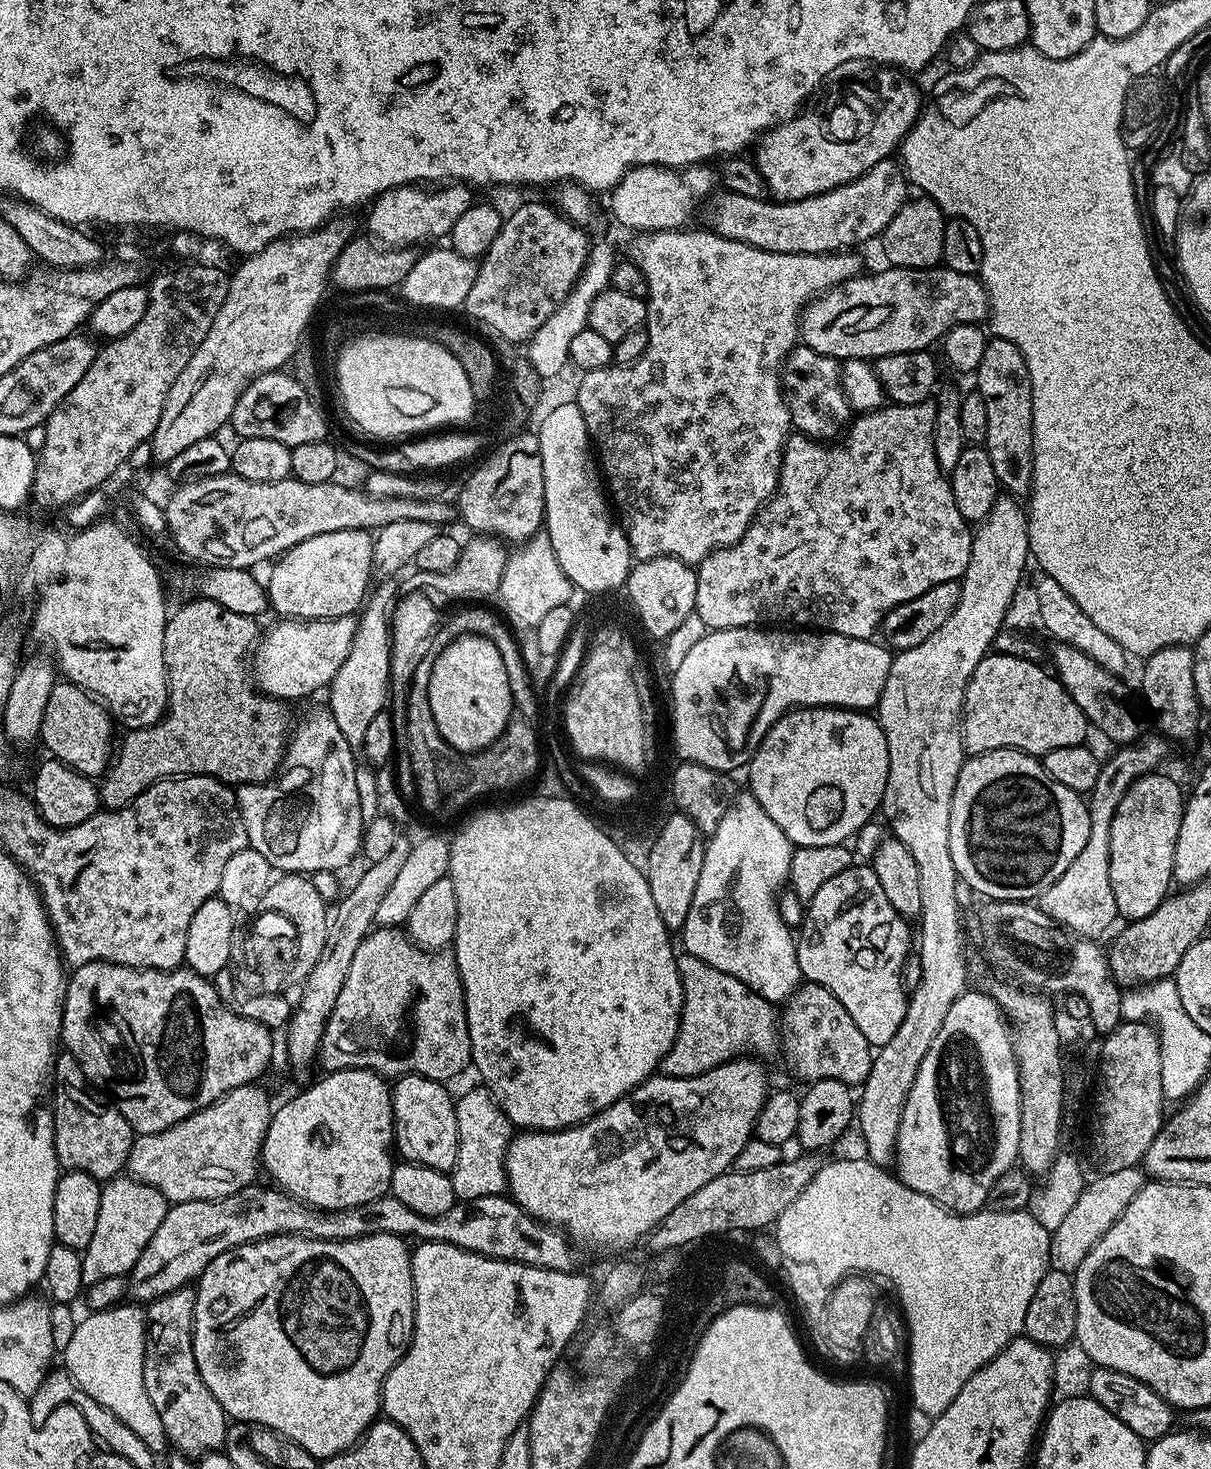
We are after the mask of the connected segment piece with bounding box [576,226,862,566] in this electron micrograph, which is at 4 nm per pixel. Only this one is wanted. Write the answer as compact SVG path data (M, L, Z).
M693 226L685 227L683 230L678 228L661 228L654 232L645 232L635 237L636 241L632 244L632 253L630 259L632 263L638 266L638 270L642 270L644 277L648 279L648 322L646 331L648 334L648 349L646 354L642 354L642 358L638 358L632 364L616 364L598 370L588 370L583 373L581 385L578 386L578 394L576 404L582 410L582 418L586 418L586 430L594 445L595 455L598 457L599 467L602 469L603 479L606 481L607 491L610 493L611 503L614 505L615 511L618 513L618 523L623 528L628 545L632 551L633 557L637 561L649 560L650 558L658 558L659 556L673 556L682 562L699 566L708 555L714 550L725 548L731 544L736 544L746 534L748 527L752 525L752 520L756 513L764 507L764 503L776 493L776 483L780 477L780 467L782 466L782 458L784 457L784 443L787 442L790 433L793 431L792 419L788 413L788 404L784 400L784 390L782 387L782 369L784 360L792 352L793 348L797 347L798 337L800 334L800 314L804 310L804 305L809 304L812 299L825 292L827 288L838 286L842 282L852 280L856 276L861 275L860 260L852 250L841 250L838 252L826 252L815 256L814 254L806 254L799 252L798 254L782 254L781 252L771 252L770 250L762 250L750 246L746 242L738 242L730 238L722 238L718 233L704 228L692 228Z

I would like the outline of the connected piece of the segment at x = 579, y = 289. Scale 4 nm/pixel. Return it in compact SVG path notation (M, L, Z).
M593 243L588 249L586 266L578 282L570 290L570 294L561 302L558 310L554 310L554 314L550 314L550 318L546 318L546 322L542 322L542 326L538 326L536 333L527 340L528 361L534 366L534 370L538 370L540 377L554 374L561 363L569 359L568 347L574 336L586 327L593 298L605 292L610 286L613 267L614 259L612 260L611 250L604 244Z

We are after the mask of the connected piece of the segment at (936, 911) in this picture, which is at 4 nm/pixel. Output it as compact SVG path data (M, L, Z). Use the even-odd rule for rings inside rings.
M1001 494L996 497L994 506L990 506L990 514L986 514L986 518L975 525L970 562L959 581L960 601L954 614L950 614L950 618L946 618L946 622L942 622L942 626L938 626L938 630L934 630L926 642L918 642L918 646L910 646L893 655L890 674L880 695L878 719L886 734L888 747L888 777L882 816L884 812L895 840L910 850L918 866L918 883L922 889L922 910L918 917L921 980L911 989L902 1026L898 1026L898 1030L894 1030L894 1038L890 1038L890 1042L886 1042L886 1046L879 1048L873 1055L872 1069L859 1089L858 1103L854 1108L854 1120L857 1125L860 1123L860 1136L864 1139L863 1155L881 1166L891 1165L896 1159L898 1126L902 1122L908 1091L918 1074L918 1066L926 1056L926 1050L930 1050L930 1042L934 1042L942 1022L946 1022L950 1006L954 1006L956 999L969 987L968 964L964 961L964 938L960 934L960 900L956 897L958 877L954 870L954 858L950 858L950 806L958 774L966 759L962 731L964 695L978 662L989 655L994 638L1002 631L1003 624L1000 623L1012 604L1012 595L1024 576L1027 564L1030 564L1030 549L1025 505L1015 496Z

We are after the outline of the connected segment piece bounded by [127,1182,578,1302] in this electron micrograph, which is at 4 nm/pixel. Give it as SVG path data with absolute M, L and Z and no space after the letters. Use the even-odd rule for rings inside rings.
M253 1182L226 1198L172 1204L166 1218L162 1218L162 1226L154 1230L154 1238L150 1238L146 1250L142 1250L142 1258L134 1262L127 1275L128 1296L136 1302L151 1302L179 1288L189 1287L199 1281L218 1254L281 1234L312 1236L315 1240L353 1240L370 1234L417 1236L415 1239L420 1242L437 1240L495 1260L509 1260L546 1270L571 1272L577 1267L578 1248L568 1239L568 1233L535 1220L508 1194L462 1200L450 1206L446 1214L423 1216L391 1194L374 1198L374 1202L360 1204L357 1208L327 1212L325 1208L303 1204L287 1192L281 1192L279 1187L271 1187L263 1188L260 1182Z

